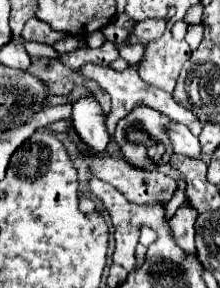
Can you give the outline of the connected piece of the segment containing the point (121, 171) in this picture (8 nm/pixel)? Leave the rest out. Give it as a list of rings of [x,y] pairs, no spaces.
[[[84,157],[90,165],[94,177],[114,185],[130,203],[146,205],[146,203],[162,203],[166,205],[174,191],[178,189],[176,179],[162,175],[160,171],[144,171],[130,169],[122,157]]]

